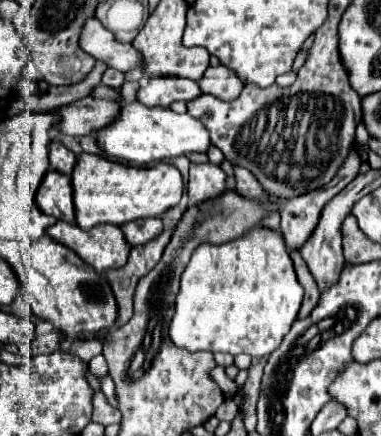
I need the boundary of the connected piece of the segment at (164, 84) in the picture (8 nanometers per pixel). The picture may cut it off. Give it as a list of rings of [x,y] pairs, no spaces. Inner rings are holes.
[[[155,78],[155,80],[149,80],[149,84],[139,90],[137,98],[145,106],[169,106],[177,100],[189,102],[201,94],[203,92],[199,90],[197,82],[193,82],[193,80]]]

